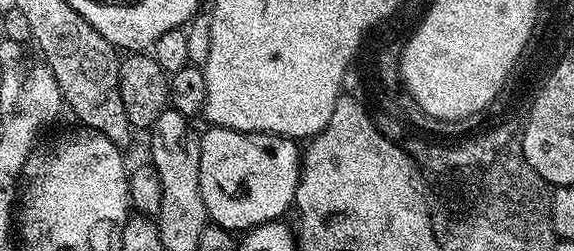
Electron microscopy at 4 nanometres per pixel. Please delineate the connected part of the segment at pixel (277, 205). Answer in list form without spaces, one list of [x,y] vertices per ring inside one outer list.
[[[216,126],[210,132],[200,133],[199,186],[203,194],[208,219],[226,230],[248,230],[260,224],[280,221],[285,211],[290,211],[297,194],[297,177],[301,171],[302,157],[299,148],[288,136],[271,136],[267,132],[236,132]]]

